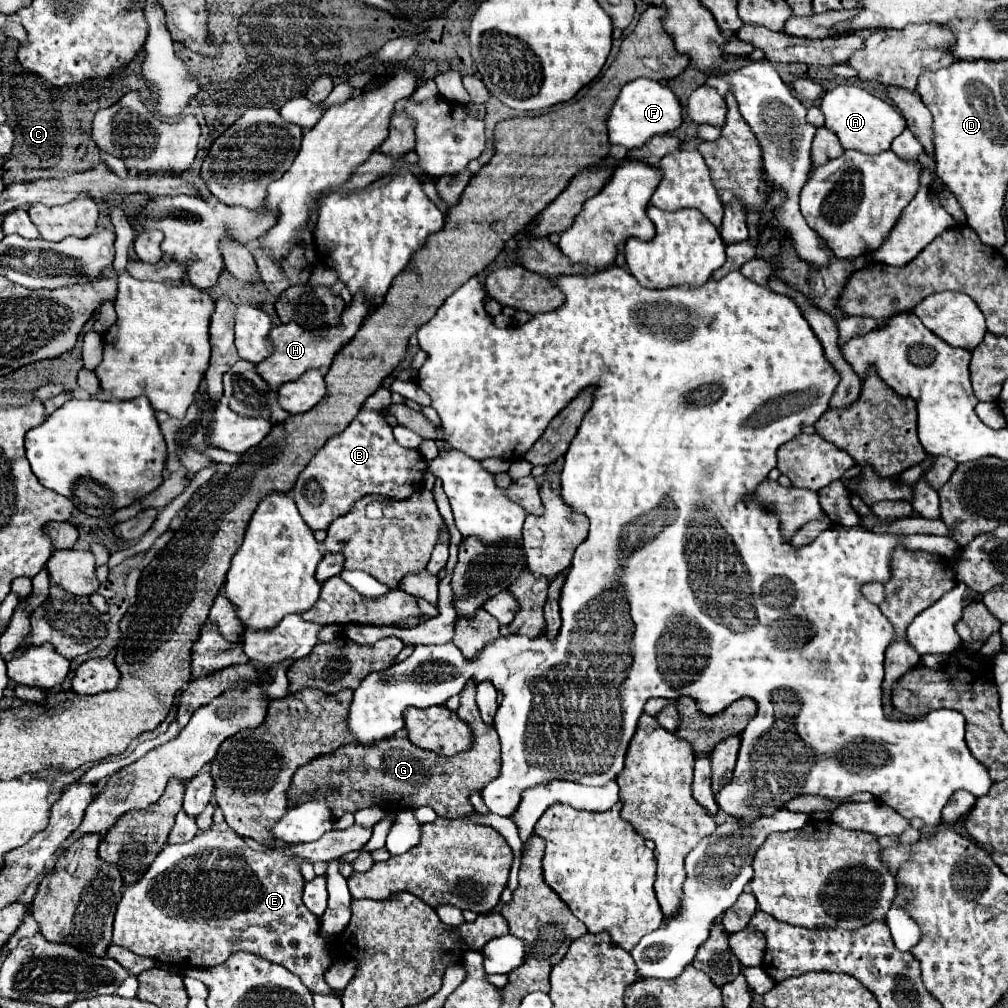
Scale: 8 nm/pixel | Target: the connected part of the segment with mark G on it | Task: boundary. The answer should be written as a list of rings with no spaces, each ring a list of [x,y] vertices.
[[[469,682],[459,696],[461,708],[457,710],[457,716],[465,720],[475,734],[475,744],[469,752],[441,758],[435,752],[425,752],[423,748],[417,748],[407,738],[385,738],[373,742],[371,746],[341,746],[331,754],[311,760],[295,772],[287,792],[287,806],[303,802],[303,794],[315,794],[319,786],[331,786],[331,790],[337,792],[331,794],[327,802],[331,802],[331,812],[335,816],[341,816],[345,812],[355,814],[357,810],[369,806],[381,806],[387,812],[429,806],[437,812],[437,816],[443,818],[473,814],[475,810],[469,802],[469,794],[473,790],[483,790],[491,780],[499,776],[499,738],[497,732],[485,726],[479,716],[479,708],[475,704],[475,684]]]

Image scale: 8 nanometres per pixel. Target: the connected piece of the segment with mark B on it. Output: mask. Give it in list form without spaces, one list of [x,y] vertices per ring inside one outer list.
[[[379,388],[365,400],[361,412],[353,418],[345,432],[319,448],[299,474],[291,496],[305,524],[313,532],[327,530],[335,518],[347,514],[363,496],[375,494],[389,500],[407,500],[411,494],[421,490],[427,472],[427,460],[419,452],[411,452],[395,442],[393,428],[385,420],[389,406],[387,402],[391,402],[391,392],[387,388]]]

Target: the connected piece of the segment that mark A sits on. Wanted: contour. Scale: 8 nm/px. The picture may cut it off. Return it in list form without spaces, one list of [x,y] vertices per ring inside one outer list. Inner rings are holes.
[[[841,84],[827,92],[819,108],[825,114],[825,128],[837,134],[845,150],[853,148],[865,154],[879,154],[889,150],[891,142],[905,130],[905,118],[895,106],[853,84]]]

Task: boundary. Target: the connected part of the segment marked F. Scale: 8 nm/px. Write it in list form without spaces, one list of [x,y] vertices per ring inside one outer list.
[[[637,78],[633,82],[629,82],[627,86],[623,86],[615,106],[611,108],[609,122],[607,122],[609,140],[611,140],[611,144],[619,144],[619,146],[625,146],[629,150],[639,148],[651,136],[677,130],[683,124],[681,112],[683,112],[681,102],[669,86],[655,82],[655,80],[649,80],[649,78]]]

